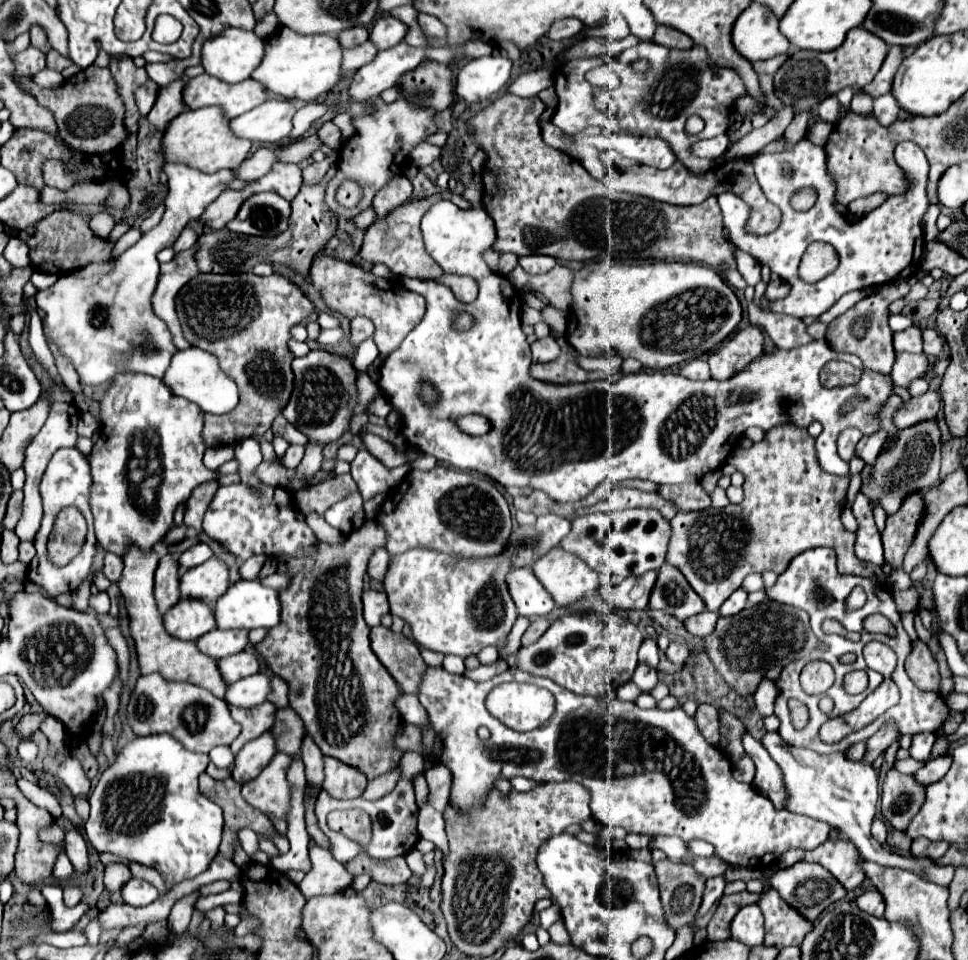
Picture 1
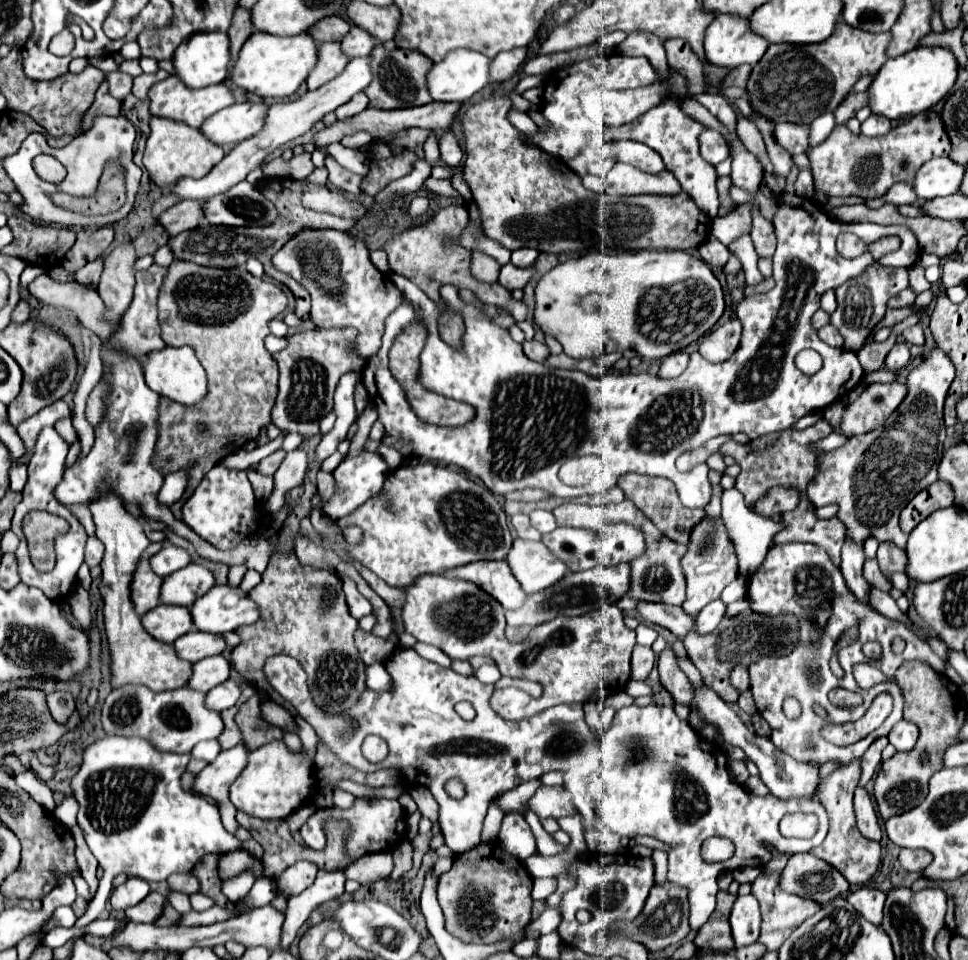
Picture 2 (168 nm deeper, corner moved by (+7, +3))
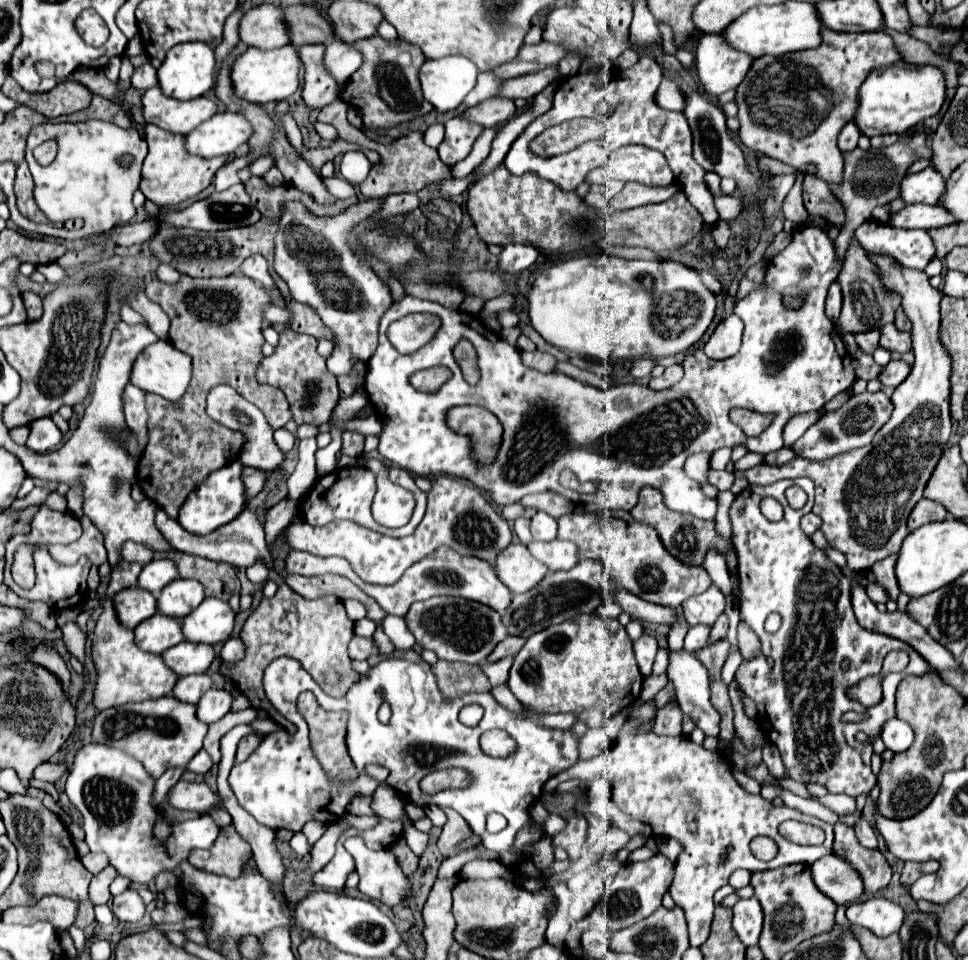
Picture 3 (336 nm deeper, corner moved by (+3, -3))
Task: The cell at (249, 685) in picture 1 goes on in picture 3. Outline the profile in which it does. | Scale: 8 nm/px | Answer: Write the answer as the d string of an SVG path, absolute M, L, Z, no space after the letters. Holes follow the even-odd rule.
M208 690L200 702L198 702L198 712L196 716L200 720L204 720L206 724L212 724L216 720L220 720L222 716L226 716L230 712L230 706L232 706L232 694L226 692L226 690Z

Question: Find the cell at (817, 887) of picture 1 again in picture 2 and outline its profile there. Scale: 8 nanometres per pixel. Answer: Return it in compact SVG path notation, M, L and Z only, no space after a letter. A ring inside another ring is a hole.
M812 854L792 856L782 872L780 886L786 892L812 898L820 904L850 890L850 882L834 866Z

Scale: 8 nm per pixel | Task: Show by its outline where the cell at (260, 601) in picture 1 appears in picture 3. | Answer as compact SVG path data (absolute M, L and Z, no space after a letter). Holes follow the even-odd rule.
M206 598L200 608L182 620L182 630L188 642L216 644L226 642L232 636L236 624L236 612L226 600Z

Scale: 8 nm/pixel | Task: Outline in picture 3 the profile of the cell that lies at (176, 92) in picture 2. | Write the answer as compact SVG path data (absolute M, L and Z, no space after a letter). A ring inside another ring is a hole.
M154 86L142 96L142 112L146 122L152 122L174 134L188 134L196 130L202 122L218 112L218 104L210 96L200 96L194 100L176 100L162 94L160 86Z

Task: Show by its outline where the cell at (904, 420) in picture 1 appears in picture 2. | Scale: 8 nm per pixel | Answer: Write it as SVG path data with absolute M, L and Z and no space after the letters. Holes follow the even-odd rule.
M902 382L870 384L854 402L846 406L840 422L840 432L846 438L852 438L880 428L892 410L896 410L900 398L904 398Z

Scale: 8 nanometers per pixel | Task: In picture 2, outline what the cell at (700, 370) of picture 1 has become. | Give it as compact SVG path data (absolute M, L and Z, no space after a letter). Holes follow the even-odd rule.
M678 350L670 356L666 356L660 364L660 370L658 370L658 376L660 378L676 378L680 376L684 370L686 370L686 364L688 364L688 354L684 350Z

